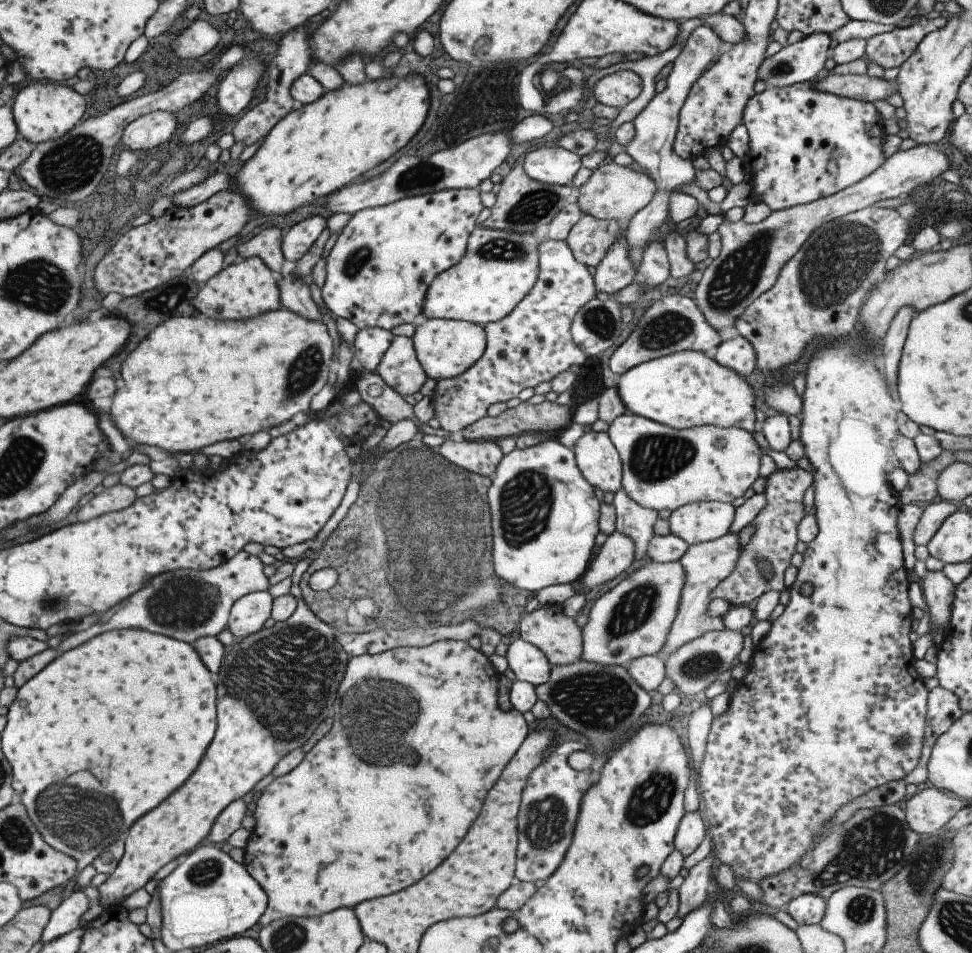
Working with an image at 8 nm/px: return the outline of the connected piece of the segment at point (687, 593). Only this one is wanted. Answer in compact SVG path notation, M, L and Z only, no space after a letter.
M728 531L719 538L687 546L687 550L678 560L685 570L685 584L681 588L681 598L679 598L675 620L667 632L663 648L657 654L660 658L666 658L667 654L675 652L679 646L683 646L689 640L699 638L705 632L725 629L722 617L707 616L707 604L710 602L710 591L733 570L740 553L738 538L737 534Z

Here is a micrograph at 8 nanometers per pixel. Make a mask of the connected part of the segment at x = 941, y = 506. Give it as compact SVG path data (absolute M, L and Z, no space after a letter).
M941 498L926 504L913 531L912 544L925 547L943 520L956 510L955 505L950 501L943 501Z

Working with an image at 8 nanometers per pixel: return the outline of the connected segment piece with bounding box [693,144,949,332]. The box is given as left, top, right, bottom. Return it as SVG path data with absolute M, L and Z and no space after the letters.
M917 145L909 150L896 151L869 176L835 194L770 211L765 220L755 224L745 224L743 219L739 222L725 222L723 219L716 230L721 237L721 248L717 257L703 270L695 286L695 306L715 332L734 326L735 318L739 318L753 300L775 284L781 267L799 250L813 230L840 216L870 207L879 200L906 196L913 188L930 184L933 178L938 178L948 168L947 158L935 146Z

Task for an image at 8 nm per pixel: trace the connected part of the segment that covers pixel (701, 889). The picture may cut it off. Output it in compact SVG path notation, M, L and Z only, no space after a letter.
M707 855L703 860L697 862L688 870L687 876L683 879L677 874L667 883L667 889L675 889L678 892L677 918L685 918L689 912L699 908L708 897L711 879L711 856Z

